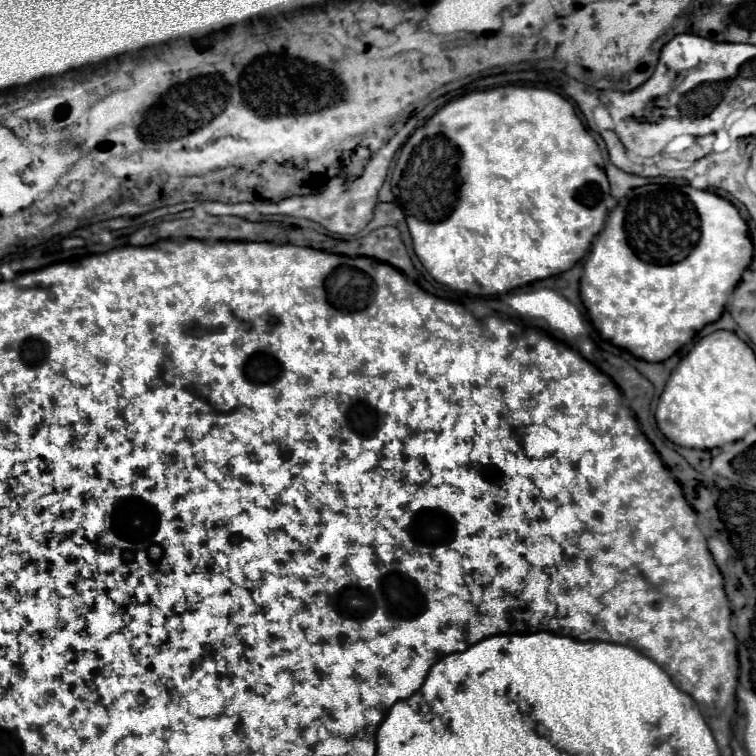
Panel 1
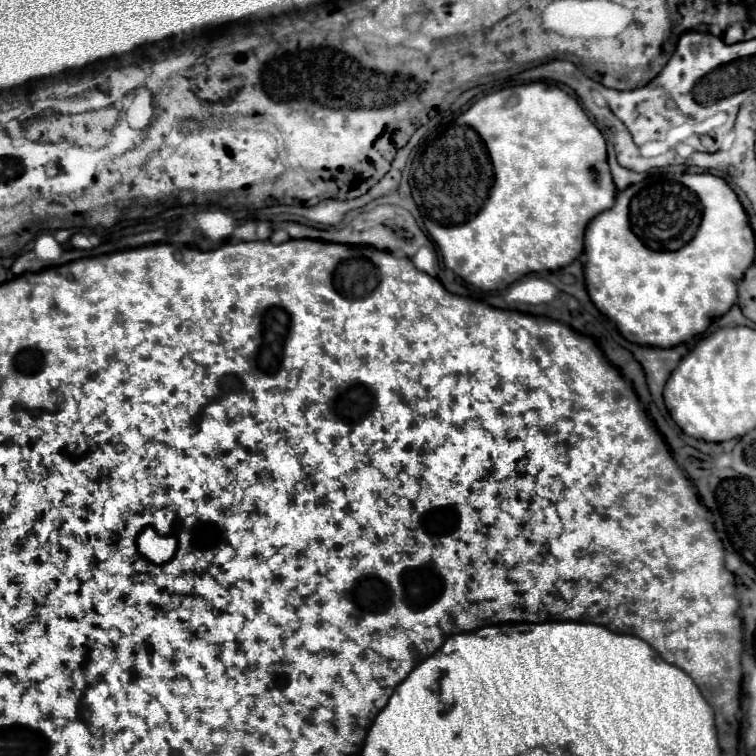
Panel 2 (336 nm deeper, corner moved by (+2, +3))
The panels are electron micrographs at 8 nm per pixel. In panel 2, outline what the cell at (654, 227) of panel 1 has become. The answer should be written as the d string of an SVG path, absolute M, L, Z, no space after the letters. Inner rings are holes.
M653 173L649 177L645 177L643 181L623 189L617 193L615 205L603 213L599 213L599 217L593 217L591 223L585 229L585 285L587 285L587 293L591 297L591 301L595 303L595 307L605 313L621 331L621 335L637 345L651 345L651 347L675 347L679 343L687 343L691 337L703 333L713 317L725 315L737 301L737 283L743 277L743 273L747 271L747 267L753 263L755 257L755 235L753 229L747 221L747 215L737 199L737 195L733 193L733 189L721 179L715 177L711 173L699 173L699 175L691 175L691 173Z

